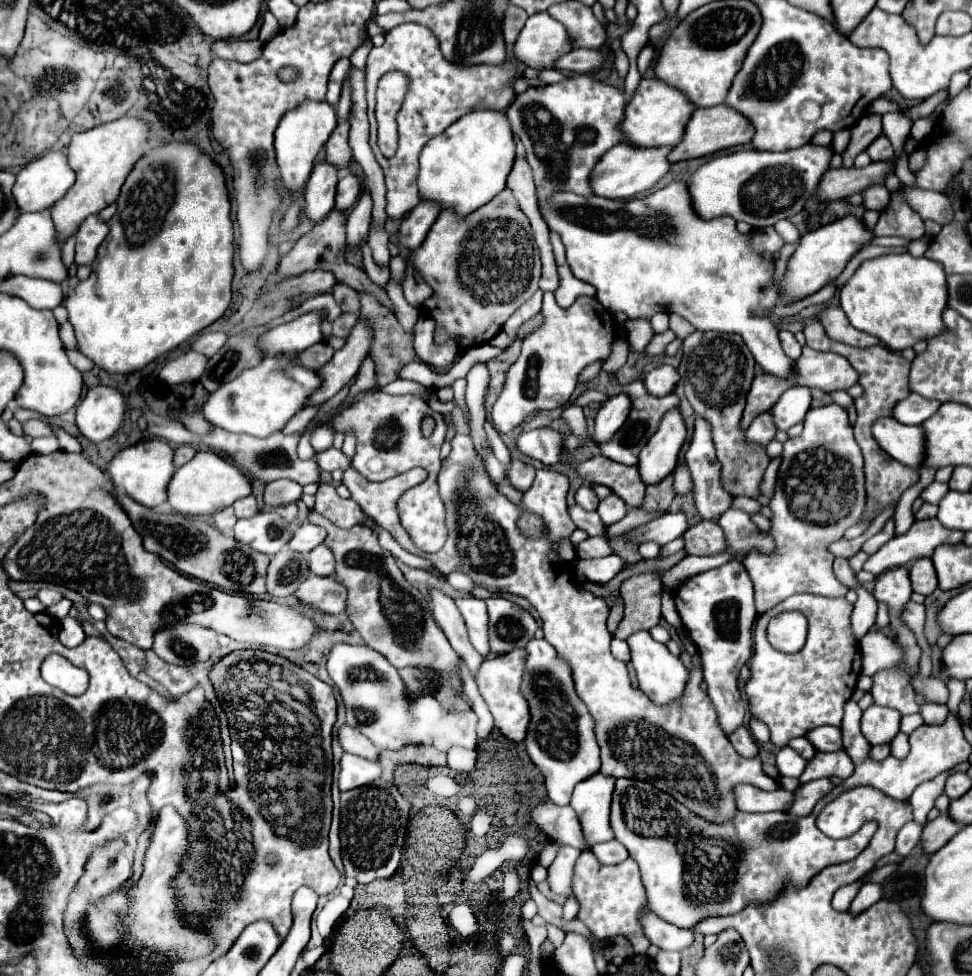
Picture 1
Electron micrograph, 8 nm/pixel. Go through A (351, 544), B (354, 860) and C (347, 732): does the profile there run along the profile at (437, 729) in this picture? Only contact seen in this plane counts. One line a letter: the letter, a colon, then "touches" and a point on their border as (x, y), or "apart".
A: touches (382, 655)
B: touches (415, 743)
C: touches (364, 735)

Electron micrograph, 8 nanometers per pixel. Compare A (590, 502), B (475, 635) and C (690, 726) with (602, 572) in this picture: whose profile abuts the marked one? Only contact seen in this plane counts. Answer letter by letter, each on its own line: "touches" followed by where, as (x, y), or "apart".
A: apart
B: apart
C: touches (572, 570)

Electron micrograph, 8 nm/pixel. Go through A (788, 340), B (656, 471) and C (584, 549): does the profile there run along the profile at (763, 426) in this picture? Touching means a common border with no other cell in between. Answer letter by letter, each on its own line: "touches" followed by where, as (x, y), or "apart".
A: apart
B: apart
C: apart

